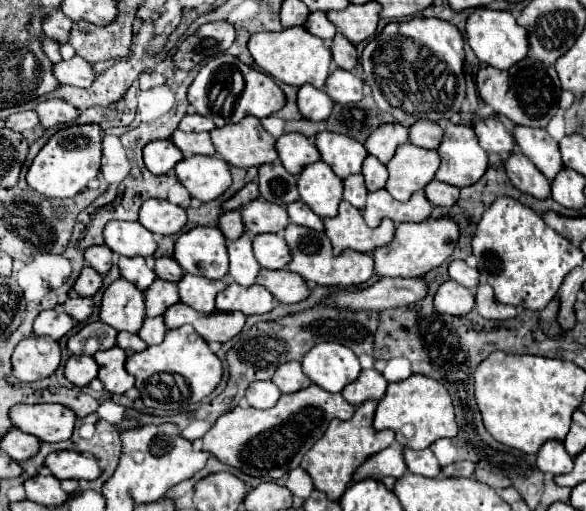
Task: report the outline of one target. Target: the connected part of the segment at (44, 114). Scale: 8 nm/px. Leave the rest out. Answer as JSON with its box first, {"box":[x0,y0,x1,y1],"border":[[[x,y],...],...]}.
{"box":[37,99,79,129],"border":[[[49,99],[49,101],[39,103],[37,113],[45,129],[57,127],[57,125],[71,125],[79,117],[79,111],[71,103],[61,101],[61,99]]]}

